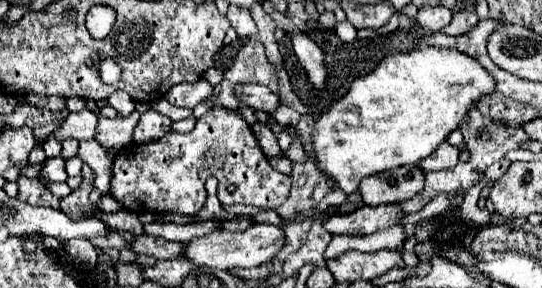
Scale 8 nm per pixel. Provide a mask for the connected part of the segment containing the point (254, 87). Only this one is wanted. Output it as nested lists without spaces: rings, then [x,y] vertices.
[[[245,84],[245,86],[235,86],[235,94],[253,110],[263,110],[270,117],[281,104],[281,100],[267,88],[259,84]]]

